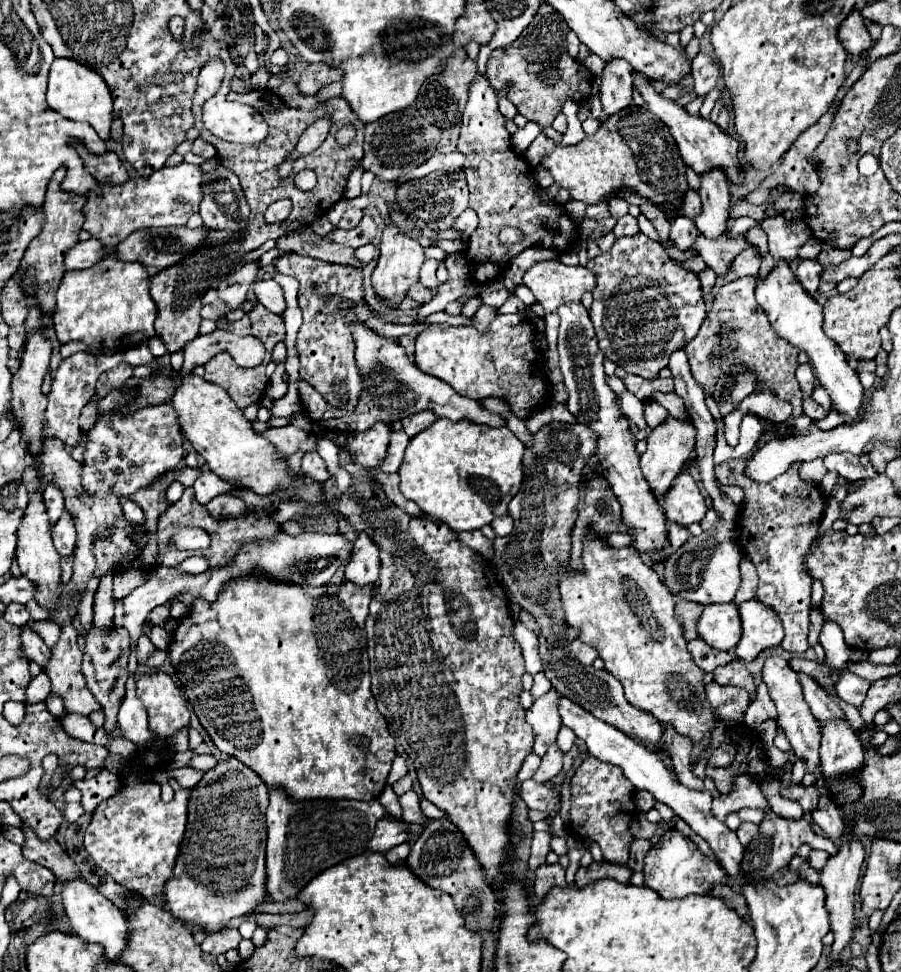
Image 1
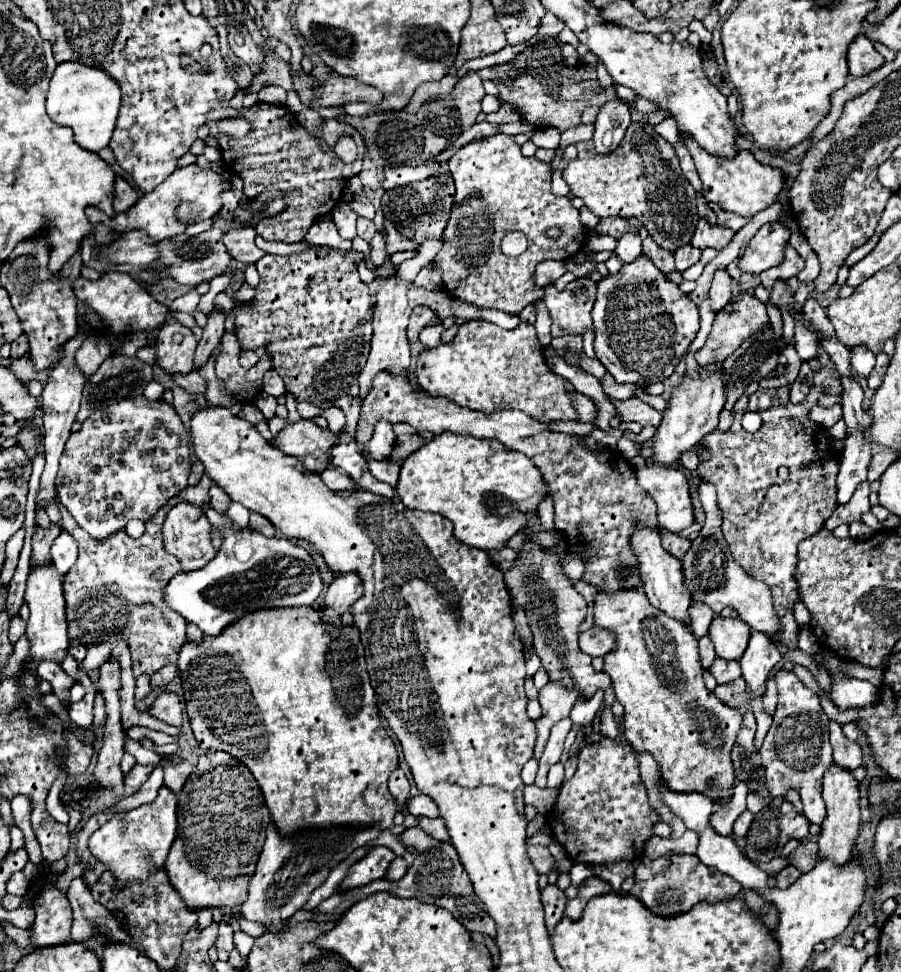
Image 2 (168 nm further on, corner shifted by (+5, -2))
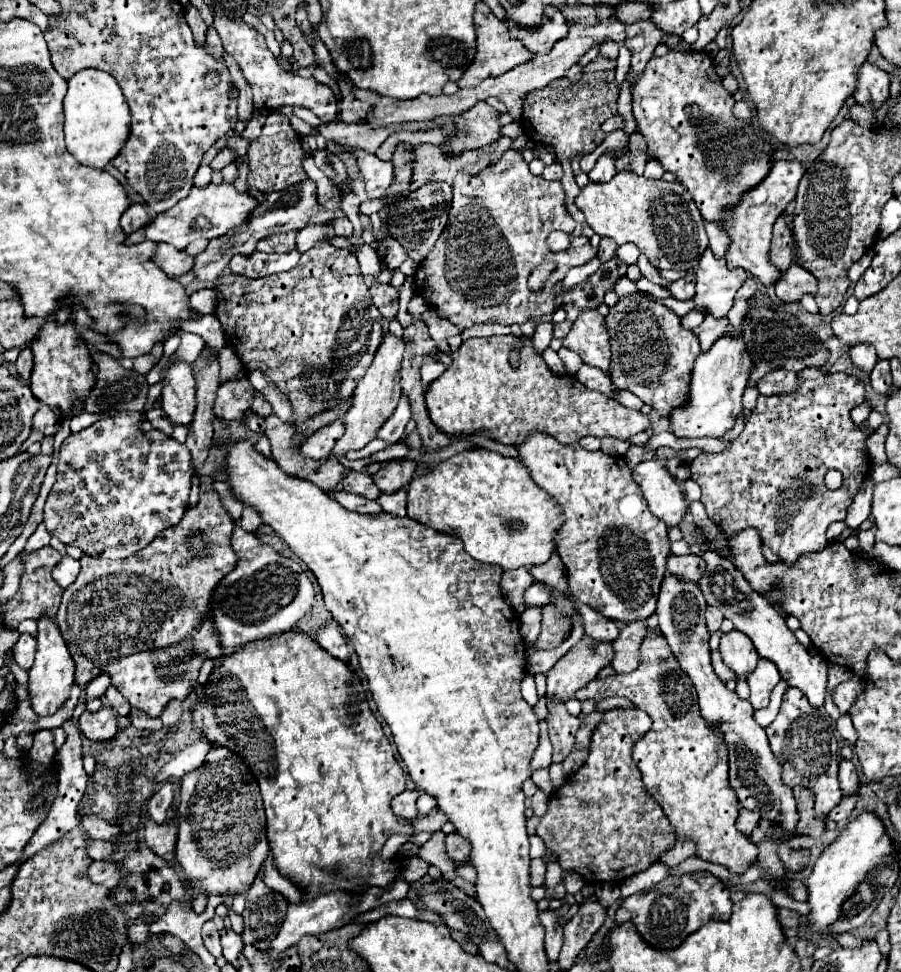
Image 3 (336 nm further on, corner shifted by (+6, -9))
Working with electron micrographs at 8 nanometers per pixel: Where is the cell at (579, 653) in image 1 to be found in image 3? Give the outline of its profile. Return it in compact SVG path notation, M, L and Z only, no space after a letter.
M631 622L621 628L619 638L613 642L615 658L613 658L611 666L615 668L615 672L625 674L625 672L637 668L637 662L641 660L639 648L641 648L641 642L645 640L645 634L649 630L653 630L649 626L649 622Z

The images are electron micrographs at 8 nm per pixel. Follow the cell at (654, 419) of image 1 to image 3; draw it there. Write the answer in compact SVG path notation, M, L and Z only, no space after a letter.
M517 336L469 338L453 352L451 366L425 392L429 418L447 436L485 436L501 444L521 444L529 434L543 432L557 442L575 444L583 436L613 436L629 440L651 426L649 416L639 410L629 410L617 400L589 390L575 376L553 374L525 338L521 366L515 370L509 364L509 352Z

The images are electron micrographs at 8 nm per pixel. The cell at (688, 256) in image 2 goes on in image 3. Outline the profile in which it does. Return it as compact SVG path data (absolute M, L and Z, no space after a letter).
M689 274L689 276L685 276L685 278L681 278L681 280L673 282L673 284L669 284L667 290L677 300L691 300L695 296L695 282L693 282L693 278L695 276Z

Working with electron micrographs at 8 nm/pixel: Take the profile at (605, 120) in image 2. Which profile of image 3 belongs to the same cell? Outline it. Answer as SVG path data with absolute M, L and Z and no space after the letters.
M603 154L595 168L589 172L591 182L609 182L615 176L615 160L609 154Z

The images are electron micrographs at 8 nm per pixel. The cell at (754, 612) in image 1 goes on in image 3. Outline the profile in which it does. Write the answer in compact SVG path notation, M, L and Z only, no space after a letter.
M761 658L755 672L747 676L747 682L751 688L749 702L753 704L753 708L767 708L769 696L773 688L779 684L779 680L781 676L779 676L779 670L773 666L773 662L767 662Z

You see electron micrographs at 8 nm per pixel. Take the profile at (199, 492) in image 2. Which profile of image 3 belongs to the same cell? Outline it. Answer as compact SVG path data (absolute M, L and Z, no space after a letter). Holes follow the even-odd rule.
M201 490L199 504L189 508L177 526L159 534L141 552L123 562L81 558L81 574L75 584L63 592L63 602L57 612L57 626L77 664L75 682L79 688L85 688L99 674L109 674L113 686L125 700L151 718L159 718L171 700L185 700L193 692L199 676L199 660L217 660L223 656L221 640L217 638L217 630L213 630L211 596L217 582L237 566L237 554L233 554L231 546L233 526L235 522L223 508L219 494L215 490ZM195 532L205 536L207 548L189 548L189 536Z

